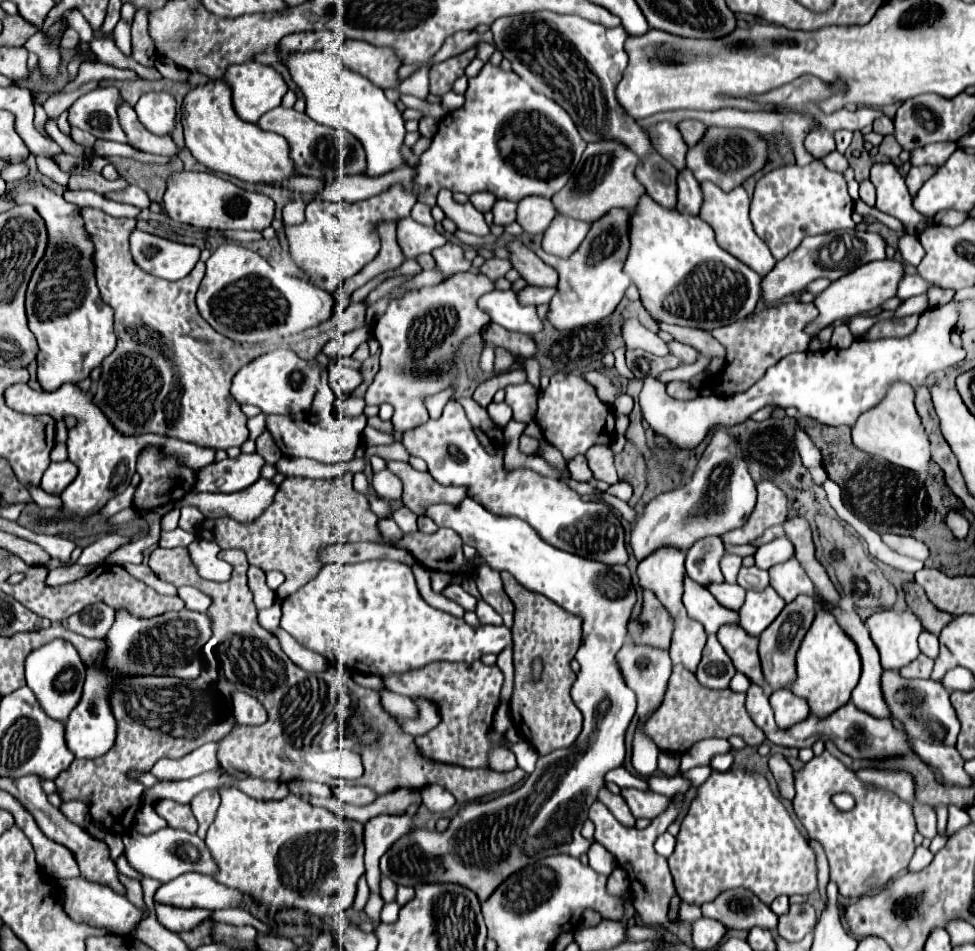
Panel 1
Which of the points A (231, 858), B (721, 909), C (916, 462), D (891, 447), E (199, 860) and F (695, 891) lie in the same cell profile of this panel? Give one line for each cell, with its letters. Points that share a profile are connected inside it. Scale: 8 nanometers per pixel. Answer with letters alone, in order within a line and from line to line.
A
B
C D
E
F

